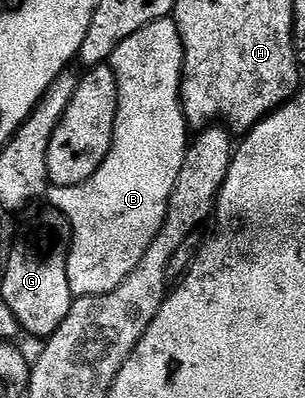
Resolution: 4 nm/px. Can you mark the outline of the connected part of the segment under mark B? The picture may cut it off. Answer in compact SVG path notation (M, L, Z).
M172 18L151 22L151 26L143 26L143 30L131 34L131 38L123 38L111 61L119 90L111 150L107 158L103 158L99 170L95 170L87 182L66 188L53 186L47 193L48 207L58 208L69 223L71 239L67 282L71 282L74 297L98 296L116 290L123 278L139 267L139 258L147 254L147 246L155 242L163 226L169 199L175 190L179 170L183 170L183 158L191 143L191 129L185 123L181 109L184 61L183 42L179 38L177 23Z

